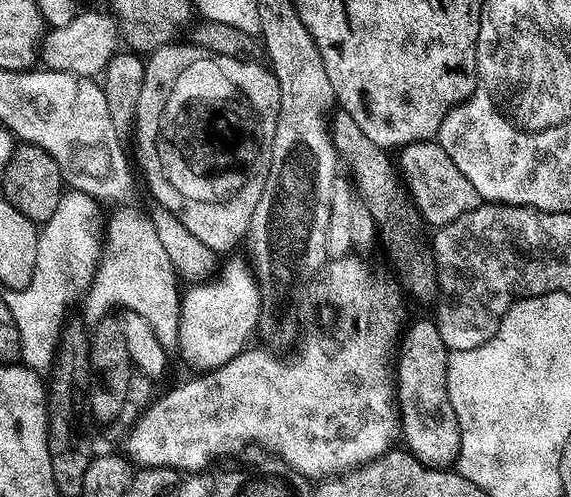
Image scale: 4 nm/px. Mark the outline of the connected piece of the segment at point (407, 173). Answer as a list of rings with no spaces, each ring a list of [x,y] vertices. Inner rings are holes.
[[[420,141],[418,144],[406,145],[399,150],[398,157],[398,169],[405,188],[410,190],[413,205],[419,209],[421,217],[429,226],[439,227],[450,223],[482,204],[470,179],[466,179],[462,171],[454,167],[454,161],[450,155],[446,155],[438,141]]]

